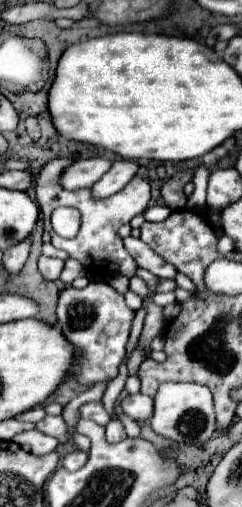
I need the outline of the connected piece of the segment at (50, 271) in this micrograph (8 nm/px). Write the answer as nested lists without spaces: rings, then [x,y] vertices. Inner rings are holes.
[[[40,257],[38,259],[38,267],[40,267],[40,273],[48,279],[48,281],[56,281],[64,269],[64,261],[60,259],[52,259],[52,257]]]

